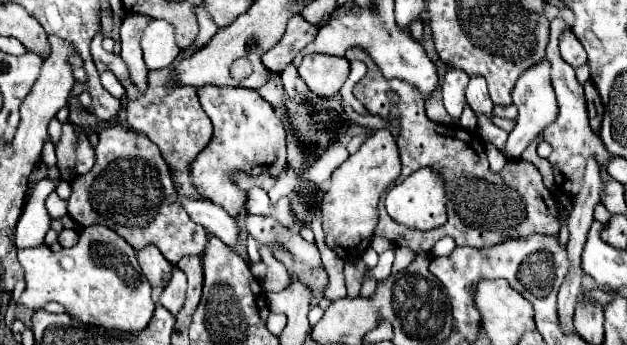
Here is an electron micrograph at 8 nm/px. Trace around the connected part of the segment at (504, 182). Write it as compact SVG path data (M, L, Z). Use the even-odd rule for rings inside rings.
M356 47L346 51L348 61L364 61L368 67L368 73L364 79L360 79L354 85L356 99L362 101L362 105L372 113L380 117L388 115L400 115L402 127L398 137L398 149L400 149L400 161L402 161L402 173L398 181L404 181L410 173L414 173L420 167L430 167L436 171L446 185L446 207L448 207L448 221L432 231L416 231L404 225L398 225L384 209L384 201L378 205L378 225L374 229L374 235L388 239L396 247L408 247L414 253L430 253L434 243L446 235L450 235L456 245L464 247L492 247L506 239L524 239L534 233L538 235L554 235L558 237L558 231L564 223L558 201L552 195L552 191L542 183L540 171L522 159L510 159L502 171L492 173L486 153L484 153L484 141L472 133L466 131L460 125L440 125L426 117L424 99L408 87L408 83L398 79L380 79L380 71L376 71L376 65L368 55L362 51L356 51ZM388 91L396 91L400 95L400 105L392 105L386 99Z

